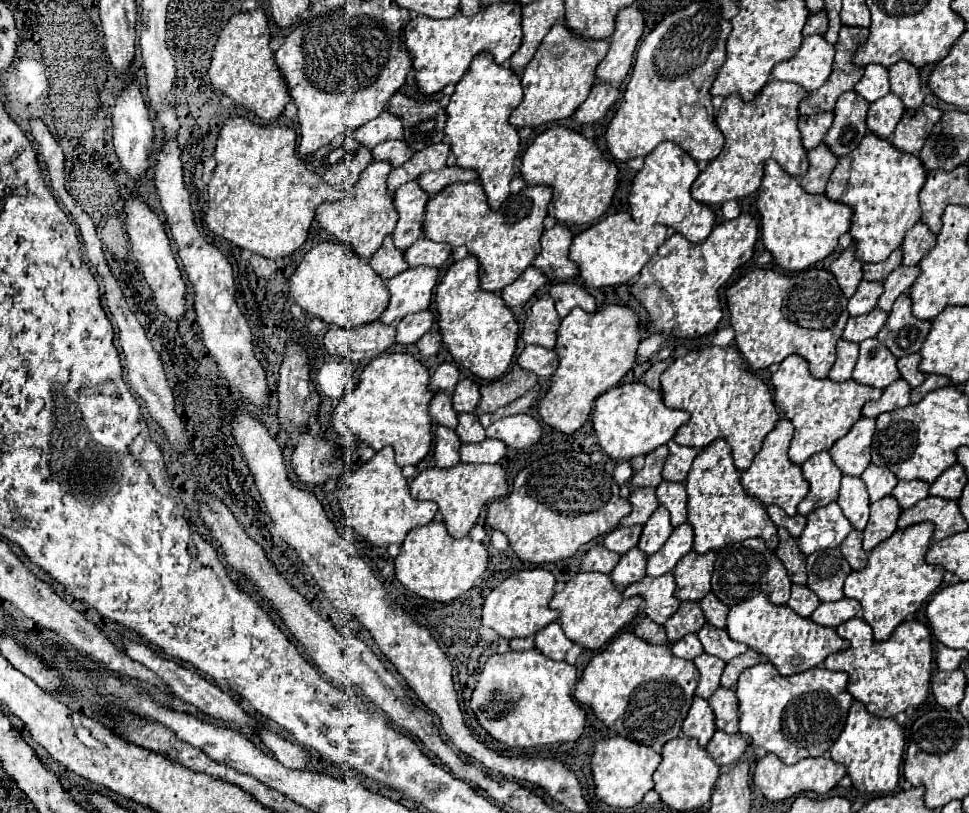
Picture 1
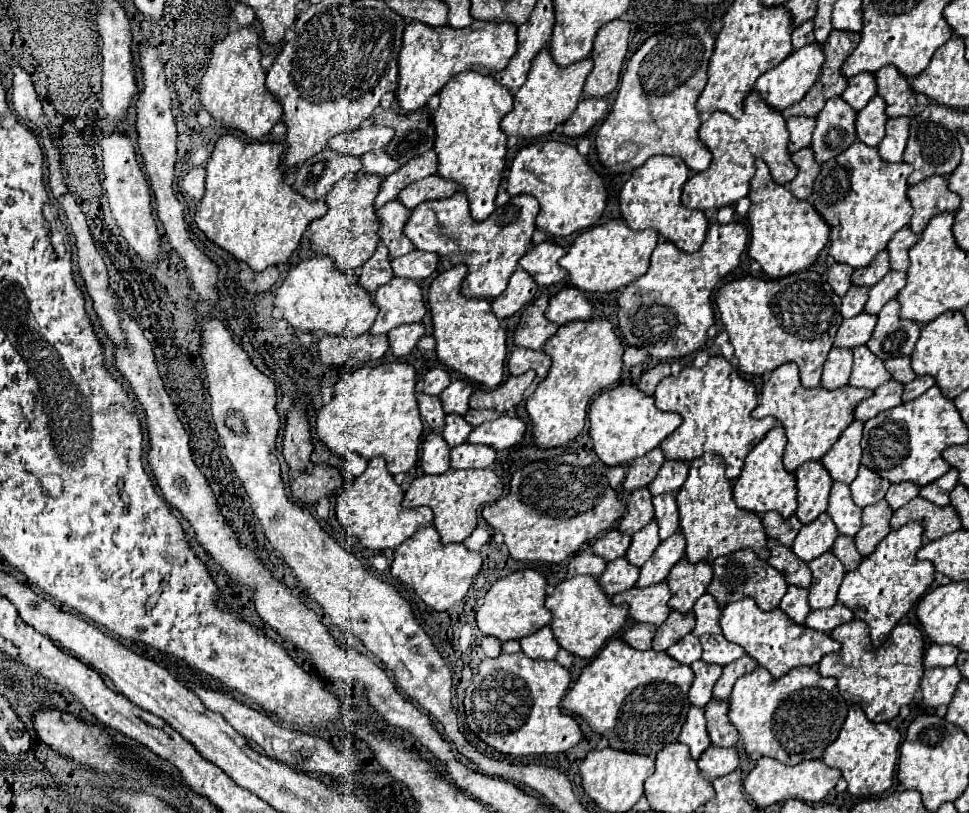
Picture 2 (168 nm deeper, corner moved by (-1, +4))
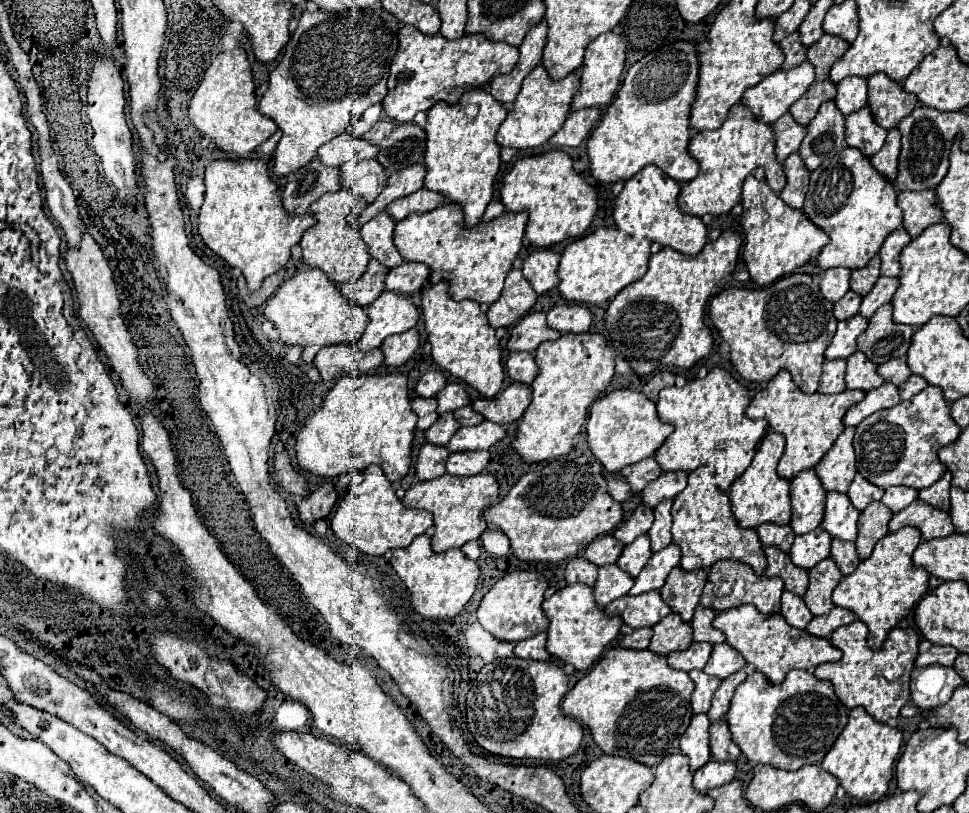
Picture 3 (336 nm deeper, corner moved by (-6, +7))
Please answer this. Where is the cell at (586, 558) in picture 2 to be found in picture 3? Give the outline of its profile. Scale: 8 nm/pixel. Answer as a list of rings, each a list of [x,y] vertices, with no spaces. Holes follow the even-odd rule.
[[[571,558],[571,562],[567,564],[565,568],[565,580],[569,584],[575,584],[575,582],[581,582],[581,584],[587,584],[587,586],[593,586],[595,580],[597,580],[597,566],[591,564],[589,560],[585,558]]]

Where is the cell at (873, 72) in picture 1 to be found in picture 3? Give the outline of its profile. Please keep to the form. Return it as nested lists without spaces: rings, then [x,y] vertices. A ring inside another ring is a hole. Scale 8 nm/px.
[[[857,76],[841,80],[837,84],[837,94],[833,102],[843,116],[849,116],[851,112],[861,110],[867,104],[867,80]]]

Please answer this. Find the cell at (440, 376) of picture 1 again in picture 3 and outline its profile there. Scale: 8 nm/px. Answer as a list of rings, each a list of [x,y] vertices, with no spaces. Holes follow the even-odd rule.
[[[435,370],[435,372],[423,374],[421,380],[417,382],[417,388],[415,388],[415,390],[417,390],[417,394],[423,396],[423,398],[433,398],[433,396],[437,396],[437,392],[439,392],[441,388],[445,388],[445,384],[447,384],[445,376],[443,376],[439,370]]]

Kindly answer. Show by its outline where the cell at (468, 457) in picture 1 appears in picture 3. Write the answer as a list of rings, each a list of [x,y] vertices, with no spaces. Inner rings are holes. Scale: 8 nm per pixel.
[[[455,452],[449,454],[447,474],[453,476],[475,476],[489,464],[489,452]]]

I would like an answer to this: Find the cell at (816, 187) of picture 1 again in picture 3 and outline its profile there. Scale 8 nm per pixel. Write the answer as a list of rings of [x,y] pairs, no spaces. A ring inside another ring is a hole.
[[[791,154],[783,162],[783,170],[785,170],[787,184],[779,192],[779,196],[781,196],[781,200],[785,204],[789,204],[791,208],[799,210],[803,206],[805,192],[807,192],[807,186],[809,186],[809,170],[805,168],[805,164],[803,164],[799,154]]]

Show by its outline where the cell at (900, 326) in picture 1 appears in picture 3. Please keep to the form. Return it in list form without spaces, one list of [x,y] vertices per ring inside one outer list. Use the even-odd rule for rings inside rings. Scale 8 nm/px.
[[[883,304],[869,318],[867,330],[857,338],[857,350],[861,350],[873,364],[885,364],[893,358],[905,356],[913,328],[903,324],[891,324],[893,306]]]

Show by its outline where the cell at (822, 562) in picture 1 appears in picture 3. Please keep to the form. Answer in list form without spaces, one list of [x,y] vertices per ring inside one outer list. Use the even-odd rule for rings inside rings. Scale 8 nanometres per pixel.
[[[825,558],[815,568],[809,570],[809,588],[803,596],[803,600],[813,616],[827,614],[833,608],[831,592],[835,590],[835,586],[839,584],[841,578],[843,578],[843,574],[839,572],[839,568],[833,564],[831,558]]]

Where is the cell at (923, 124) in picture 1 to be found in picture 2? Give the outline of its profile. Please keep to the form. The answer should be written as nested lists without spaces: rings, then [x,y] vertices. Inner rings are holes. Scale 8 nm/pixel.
[[[888,119],[886,137],[878,145],[880,157],[886,161],[902,161],[902,151],[906,151],[906,139],[910,137],[912,119]]]

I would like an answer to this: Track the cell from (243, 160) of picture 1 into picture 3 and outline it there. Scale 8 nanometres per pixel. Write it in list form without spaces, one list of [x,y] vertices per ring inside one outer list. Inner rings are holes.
[[[213,160],[205,168],[205,200],[199,210],[199,234],[207,248],[221,256],[229,266],[243,272],[247,286],[257,290],[261,282],[279,272],[291,248],[299,244],[303,232],[317,224],[311,214],[289,216],[283,210],[277,186],[269,176],[265,160]]]

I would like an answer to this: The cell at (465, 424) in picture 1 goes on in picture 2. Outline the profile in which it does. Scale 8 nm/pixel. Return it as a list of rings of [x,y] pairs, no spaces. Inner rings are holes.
[[[450,413],[450,415],[446,415],[446,427],[444,427],[442,435],[450,447],[456,447],[460,443],[466,443],[472,429],[474,427],[470,423],[466,423],[464,417]]]

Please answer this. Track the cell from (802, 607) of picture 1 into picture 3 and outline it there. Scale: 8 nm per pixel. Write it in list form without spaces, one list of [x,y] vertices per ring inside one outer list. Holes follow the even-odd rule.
[[[783,592],[783,598],[781,598],[781,616],[793,628],[799,628],[799,630],[805,630],[805,626],[813,618],[813,614],[807,612],[807,606],[805,606],[803,598],[801,596],[795,596],[791,592]]]

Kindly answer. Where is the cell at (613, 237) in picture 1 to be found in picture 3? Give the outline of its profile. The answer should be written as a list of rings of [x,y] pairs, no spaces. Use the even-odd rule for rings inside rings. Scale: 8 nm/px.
[[[599,228],[575,242],[563,254],[557,270],[559,292],[565,300],[577,304],[603,304],[611,300],[631,282],[645,276],[649,264],[651,242],[647,238],[633,238],[617,228]]]

